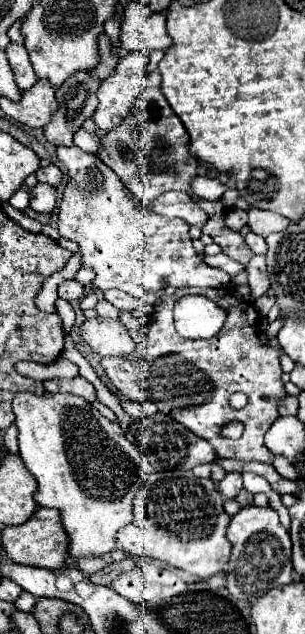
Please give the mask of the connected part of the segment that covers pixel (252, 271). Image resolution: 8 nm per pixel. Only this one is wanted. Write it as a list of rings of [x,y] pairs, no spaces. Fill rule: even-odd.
[[[253,255],[246,266],[248,273],[248,285],[250,287],[250,299],[256,301],[258,297],[266,295],[270,288],[270,279],[268,277],[267,264],[264,255]]]

